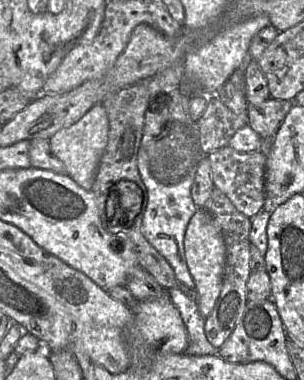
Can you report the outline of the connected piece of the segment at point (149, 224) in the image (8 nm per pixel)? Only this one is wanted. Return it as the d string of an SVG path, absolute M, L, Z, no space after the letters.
M180 89L167 93L167 95L170 98L169 119L157 136L143 132L137 156L139 174L148 196L141 231L146 240L170 264L179 281L177 287L166 289L166 291L187 329L188 347L183 353L193 356L215 355L217 350L209 343L205 335L206 318L198 309L195 282L189 272L184 251L187 226L198 210L191 197L191 187L197 167L206 155L201 149L197 121L193 120L188 112L191 96Z

